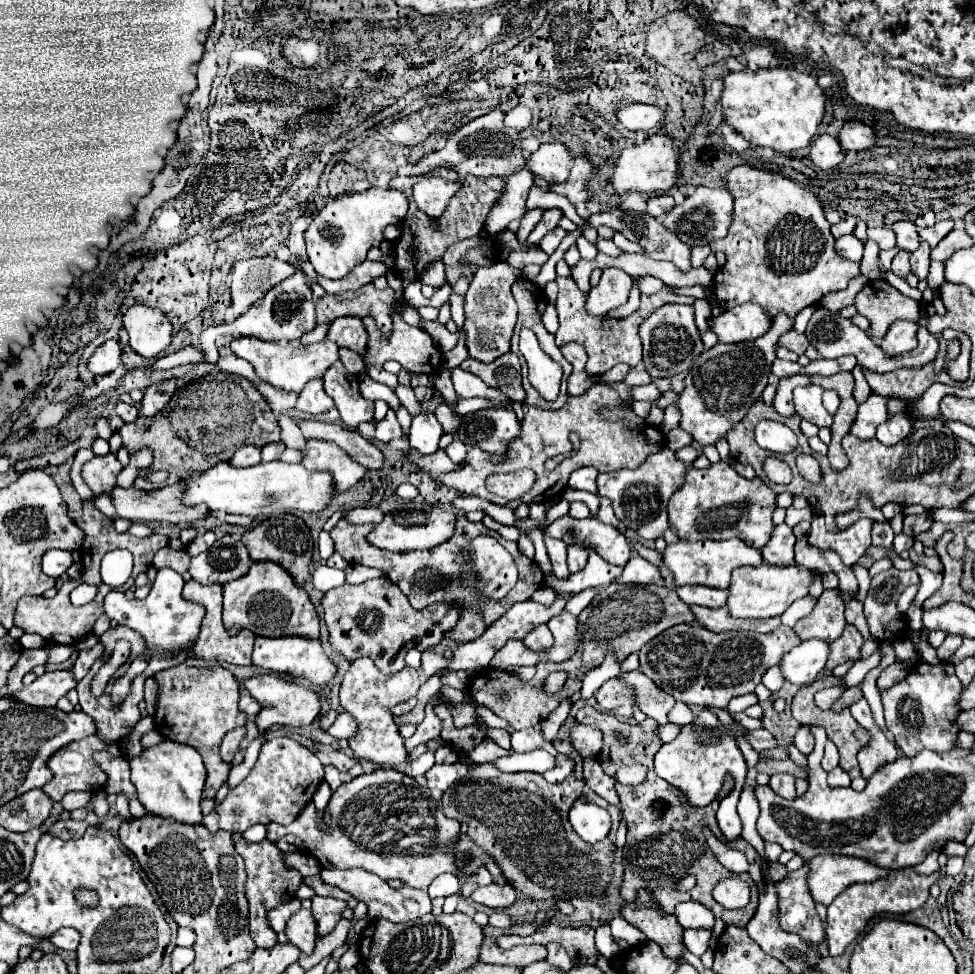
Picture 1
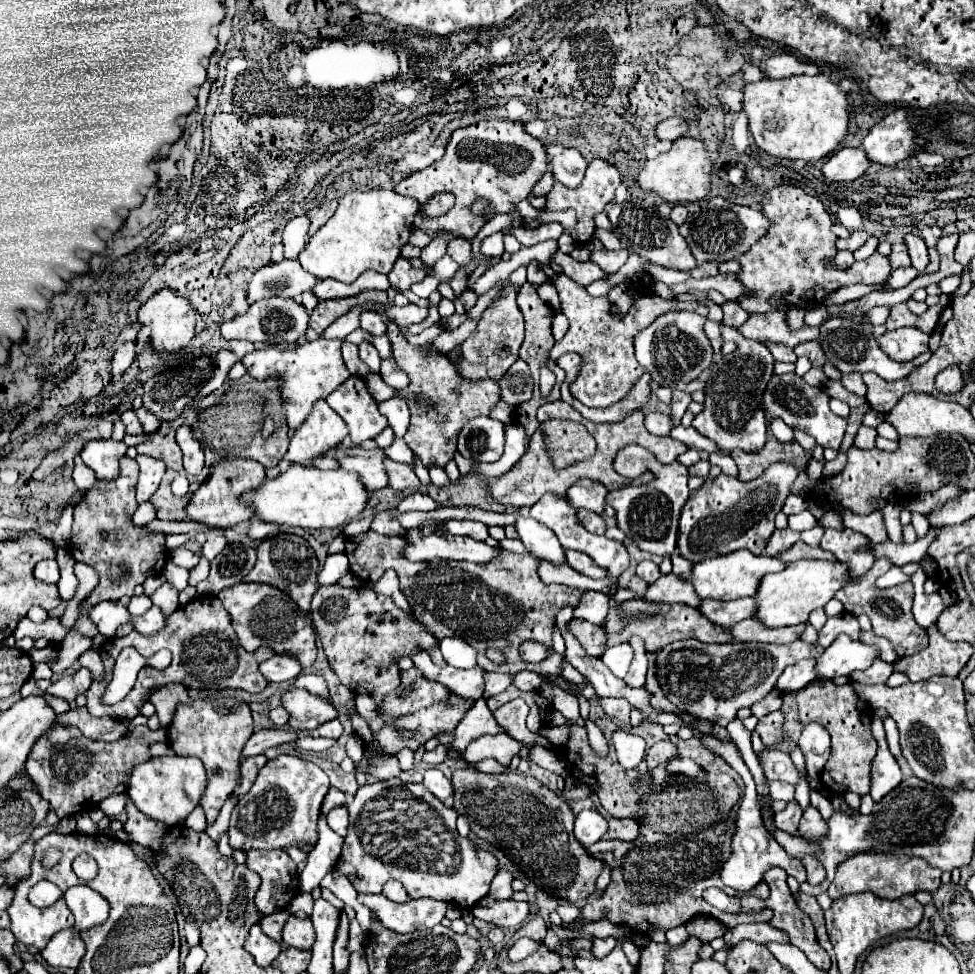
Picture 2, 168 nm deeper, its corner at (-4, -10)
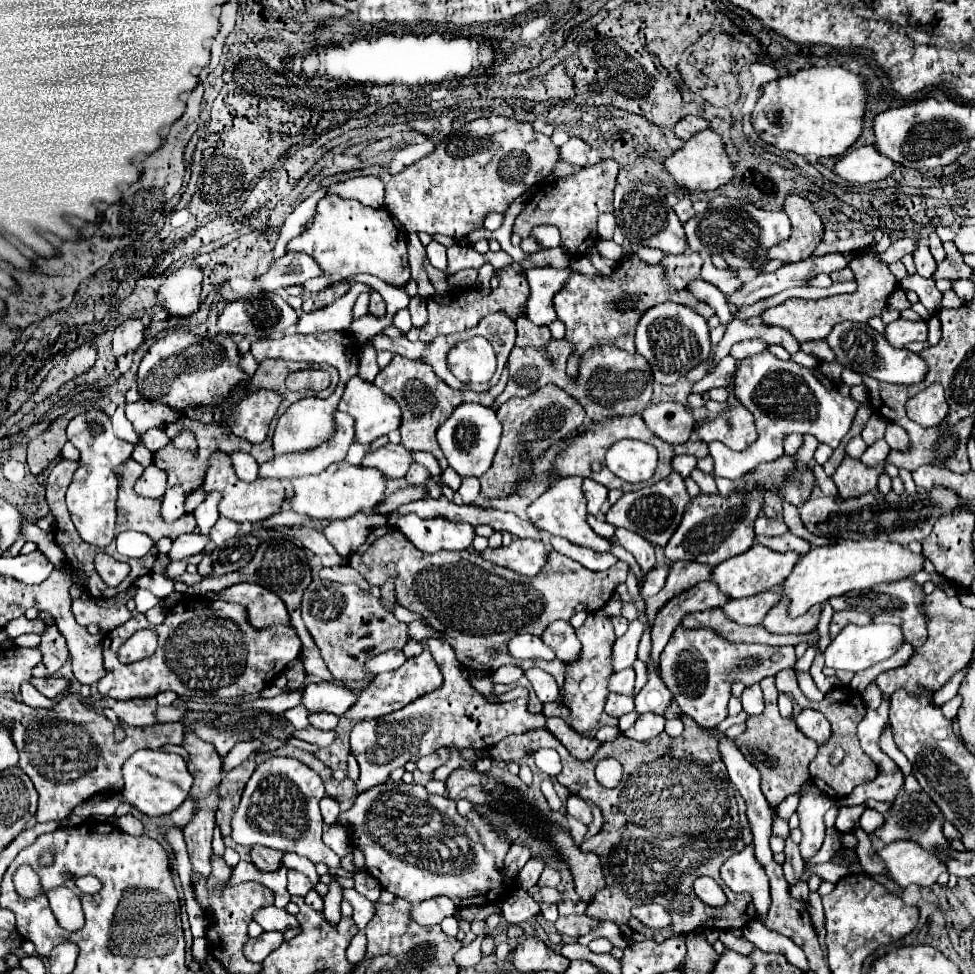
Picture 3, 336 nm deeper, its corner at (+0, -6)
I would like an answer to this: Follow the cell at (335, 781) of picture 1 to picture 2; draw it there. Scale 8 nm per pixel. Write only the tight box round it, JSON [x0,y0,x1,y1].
[328,806,348,836]

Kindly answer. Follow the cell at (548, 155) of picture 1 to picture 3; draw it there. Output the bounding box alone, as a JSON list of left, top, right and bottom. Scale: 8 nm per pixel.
[560,138,590,166]

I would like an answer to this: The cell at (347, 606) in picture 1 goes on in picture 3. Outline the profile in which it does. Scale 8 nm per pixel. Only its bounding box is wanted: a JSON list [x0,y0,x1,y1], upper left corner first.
[302,578,408,688]

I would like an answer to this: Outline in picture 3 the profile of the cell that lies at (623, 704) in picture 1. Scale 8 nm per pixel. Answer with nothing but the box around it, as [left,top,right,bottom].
[604,694,634,718]

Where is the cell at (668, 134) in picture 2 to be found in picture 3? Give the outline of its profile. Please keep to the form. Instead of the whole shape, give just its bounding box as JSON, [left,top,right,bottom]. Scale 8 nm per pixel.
[674,116,708,140]

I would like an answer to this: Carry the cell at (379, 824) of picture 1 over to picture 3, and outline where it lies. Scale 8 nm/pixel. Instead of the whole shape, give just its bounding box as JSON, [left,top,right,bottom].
[340,780,502,906]

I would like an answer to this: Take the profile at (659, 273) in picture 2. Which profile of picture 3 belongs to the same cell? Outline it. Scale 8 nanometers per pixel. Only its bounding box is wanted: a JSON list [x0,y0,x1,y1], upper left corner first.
[686,280,732,324]

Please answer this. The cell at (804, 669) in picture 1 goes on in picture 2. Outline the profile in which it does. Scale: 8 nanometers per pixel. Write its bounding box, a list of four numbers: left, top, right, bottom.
[816,634,878,678]

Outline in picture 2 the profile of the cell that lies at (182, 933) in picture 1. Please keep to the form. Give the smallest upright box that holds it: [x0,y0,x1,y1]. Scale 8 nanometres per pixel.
[185,922,200,948]

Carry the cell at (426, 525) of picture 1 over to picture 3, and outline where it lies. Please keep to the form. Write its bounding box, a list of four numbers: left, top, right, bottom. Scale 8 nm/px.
[478,538,546,576]

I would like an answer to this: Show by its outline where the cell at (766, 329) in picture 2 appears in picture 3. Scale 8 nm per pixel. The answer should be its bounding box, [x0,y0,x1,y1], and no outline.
[762,252,896,342]

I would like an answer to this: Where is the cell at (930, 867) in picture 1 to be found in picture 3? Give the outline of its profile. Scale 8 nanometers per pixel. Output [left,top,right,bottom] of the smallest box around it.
[876,842,946,888]

